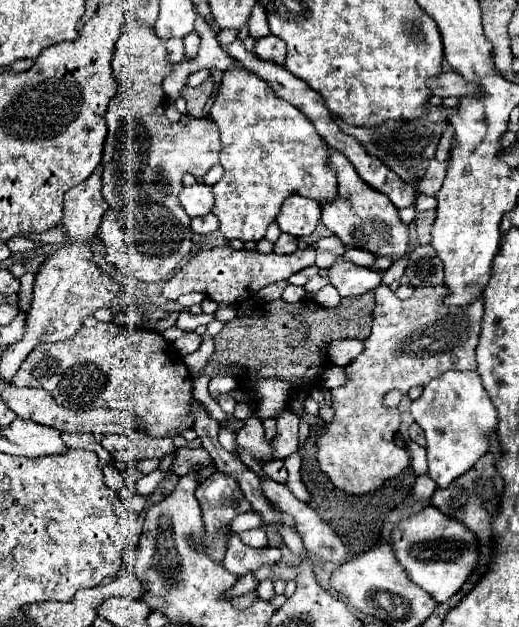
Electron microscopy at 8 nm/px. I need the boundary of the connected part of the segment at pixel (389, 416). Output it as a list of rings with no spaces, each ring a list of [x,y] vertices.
[[[379,286],[375,290],[377,304],[373,310],[373,328],[371,336],[365,340],[365,350],[345,366],[347,382],[335,390],[331,390],[331,408],[333,420],[325,422],[319,432],[317,442],[317,464],[321,472],[329,476],[329,480],[347,494],[367,494],[377,490],[385,480],[397,478],[409,466],[409,454],[395,446],[393,436],[399,428],[401,416],[397,408],[387,408],[383,398],[389,390],[397,388],[407,394],[413,386],[425,386],[433,378],[441,376],[447,370],[477,370],[475,348],[481,334],[481,318],[483,318],[483,298],[475,300],[475,304],[467,304],[465,308],[449,308],[445,300],[445,286],[419,286],[413,296],[407,300],[399,300],[389,286]]]

